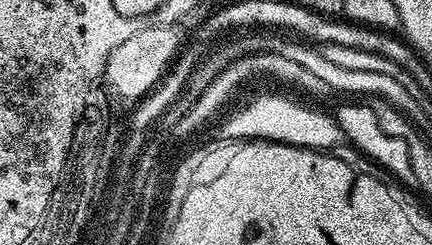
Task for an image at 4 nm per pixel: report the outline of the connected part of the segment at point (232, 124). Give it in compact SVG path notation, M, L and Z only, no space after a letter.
M257 97L250 105L242 107L238 113L222 120L223 131L233 133L236 138L254 141L275 141L283 145L296 145L299 149L329 151L343 141L341 128L336 116L308 109L289 97Z

